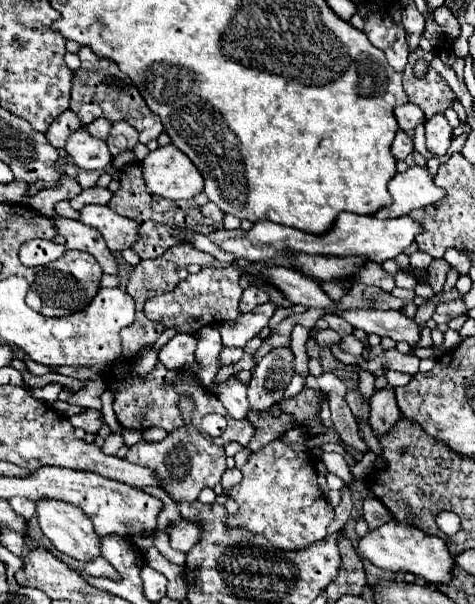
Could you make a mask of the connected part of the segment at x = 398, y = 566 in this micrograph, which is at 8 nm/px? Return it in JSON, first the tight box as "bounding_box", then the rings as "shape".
{"bounding_box":[358,520,454,584],"shape":[[[390,520],[374,530],[368,530],[368,534],[362,536],[358,542],[358,554],[382,570],[390,570],[390,572],[408,570],[412,574],[418,574],[426,580],[426,584],[444,584],[450,582],[452,578],[450,570],[454,566],[454,560],[444,540],[396,520]]]}

